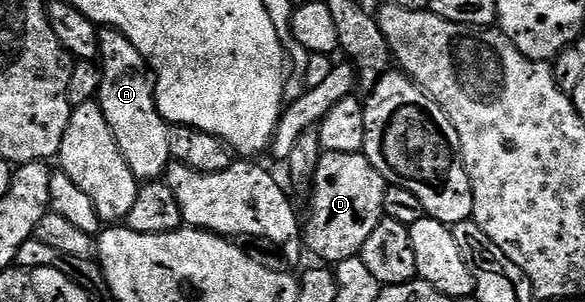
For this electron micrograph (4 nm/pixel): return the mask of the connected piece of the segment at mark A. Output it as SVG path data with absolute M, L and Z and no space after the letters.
M111 28L100 30L100 58L98 101L122 156L126 156L126 164L130 164L130 172L134 172L141 183L163 179L172 162L166 140L169 123L156 107L156 91L148 63L121 30Z

